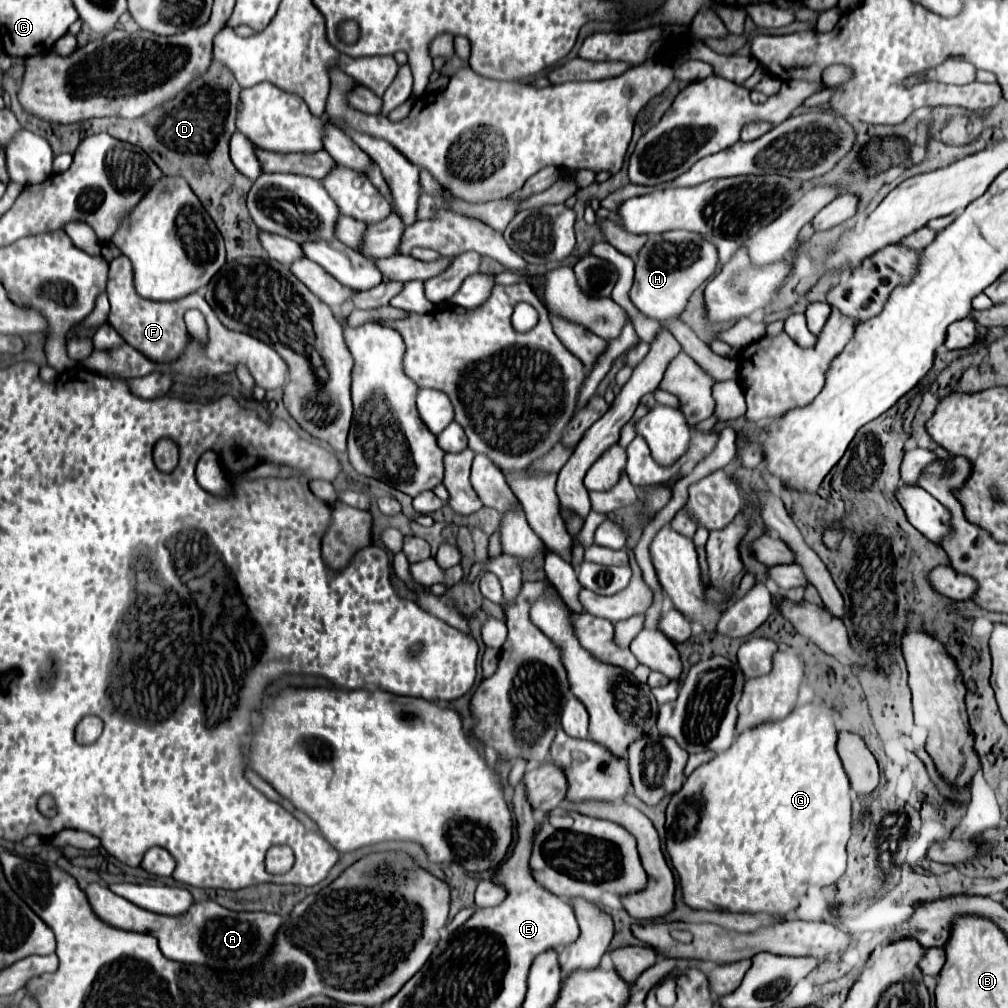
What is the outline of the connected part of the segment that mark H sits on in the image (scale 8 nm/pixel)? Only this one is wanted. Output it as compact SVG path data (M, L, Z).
M670 230L664 234L654 234L638 252L636 276L630 288L630 300L648 318L660 322L676 318L684 310L690 294L714 274L716 264L718 264L716 246L700 238L700 234L696 232Z

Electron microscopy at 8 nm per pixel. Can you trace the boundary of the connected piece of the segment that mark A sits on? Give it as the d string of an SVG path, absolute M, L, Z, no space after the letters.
M98 882L88 884L84 892L94 914L98 914L102 922L120 930L142 932L142 934L148 932L156 936L162 954L182 964L202 964L220 970L240 968L240 972L252 970L252 966L262 964L264 958L270 956L276 942L278 928L282 926L282 918L278 914L232 912L212 900L194 902L190 910L182 916L162 916L162 914L148 912L144 908L136 908L136 904L128 902L126 898L120 898L118 894L108 890L108 886L102 886Z

